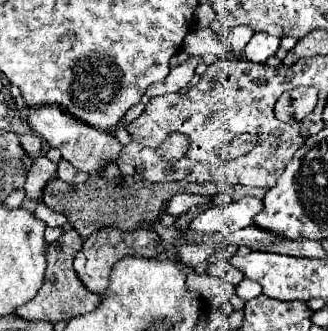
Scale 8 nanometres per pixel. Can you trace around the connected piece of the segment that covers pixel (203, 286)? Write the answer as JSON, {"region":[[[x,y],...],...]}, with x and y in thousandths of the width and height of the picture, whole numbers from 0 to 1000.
{"region":[[[570,819],[576,831],[576,873],[607,879],[649,927],[674,927],[704,903],[704,885],[716,885],[716,867],[692,849],[674,849],[662,837],[637,831],[601,831],[595,819]]]}

